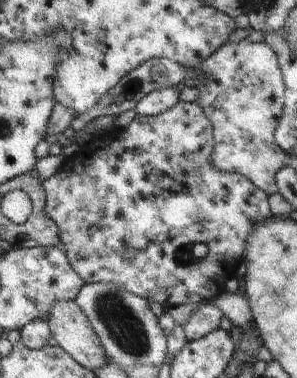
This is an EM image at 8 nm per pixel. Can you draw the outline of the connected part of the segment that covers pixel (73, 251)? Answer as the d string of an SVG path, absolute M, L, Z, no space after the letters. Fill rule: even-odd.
M180 101L176 107L172 107L166 113L153 117L138 114L124 129L114 128L98 139L86 142L79 141L77 152L66 158L56 175L44 181L44 188L47 192L46 213L58 223L61 230L61 247L69 255L73 267L86 284L114 283L114 285L118 285L118 288L122 287L122 289L129 290L136 297L146 299L149 303L160 304L164 311L186 303L198 303L200 305L204 302L214 301L218 295L226 292L226 281L238 278L236 273L238 273L240 263L245 259L250 233L254 233L257 225L262 225L264 221L270 221L274 214L270 211L270 203L268 203L270 195L254 185L248 177L244 177L240 173L214 169L212 165L214 145L216 143L213 122L210 121L206 111L196 101L192 103ZM198 243L205 244L209 249L208 254L203 259L194 257L194 253L192 253L192 247ZM130 249L132 251L136 249L136 257L132 257L132 259L124 257L126 251L130 251Z

